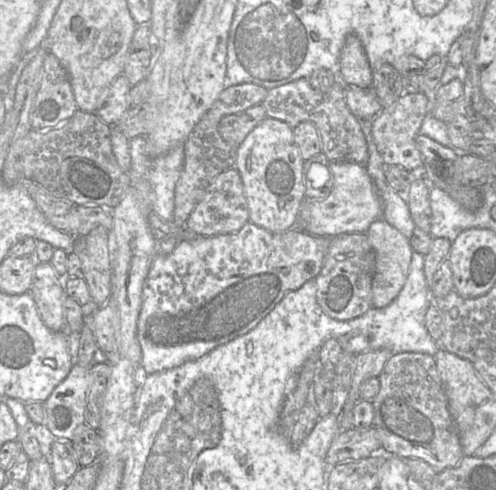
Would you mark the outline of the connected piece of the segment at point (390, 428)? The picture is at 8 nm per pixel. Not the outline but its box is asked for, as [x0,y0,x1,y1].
[372,352,464,473]

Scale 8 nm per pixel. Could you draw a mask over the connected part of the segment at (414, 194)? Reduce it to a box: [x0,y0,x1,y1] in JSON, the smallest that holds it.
[401,178,432,232]

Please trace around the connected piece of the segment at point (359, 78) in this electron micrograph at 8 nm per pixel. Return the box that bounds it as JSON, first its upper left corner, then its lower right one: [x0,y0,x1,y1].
[340,34,372,87]

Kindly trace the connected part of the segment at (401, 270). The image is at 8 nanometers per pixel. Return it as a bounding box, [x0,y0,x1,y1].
[366,218,414,308]

